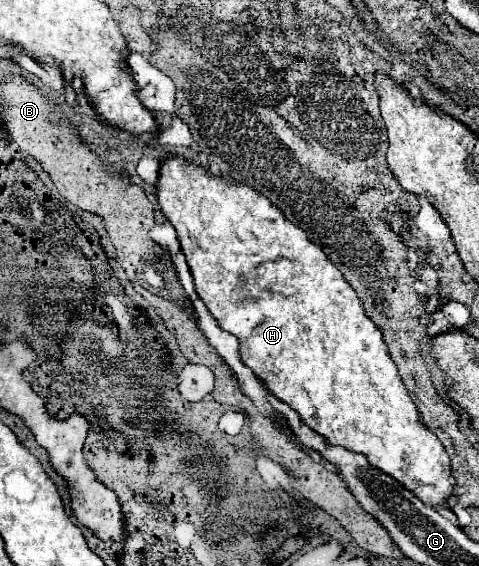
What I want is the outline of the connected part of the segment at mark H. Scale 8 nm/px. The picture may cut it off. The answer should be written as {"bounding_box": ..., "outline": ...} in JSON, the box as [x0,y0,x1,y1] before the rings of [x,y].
{"bounding_box":[156,156,454,508],"outline":[[[168,156],[162,166],[160,166],[160,176],[158,176],[158,184],[156,184],[156,196],[160,202],[160,210],[162,214],[172,222],[172,226],[176,228],[180,246],[186,254],[194,284],[196,284],[196,292],[198,296],[204,300],[204,304],[208,306],[208,310],[212,312],[212,316],[218,320],[220,328],[234,334],[240,340],[240,356],[242,362],[254,370],[254,374],[274,374],[278,380],[264,380],[268,390],[278,396],[282,402],[286,402],[290,408],[294,408],[300,414],[302,424],[310,426],[314,432],[318,432],[320,436],[324,436],[330,444],[338,444],[344,446],[346,450],[352,452],[362,452],[368,456],[368,460],[372,462],[372,466],[380,468],[382,472],[390,474],[392,478],[396,478],[400,484],[404,484],[408,490],[412,490],[420,500],[428,502],[428,506],[438,508],[438,506],[446,506],[448,498],[454,496],[454,478],[452,470],[450,470],[450,458],[442,446],[442,442],[424,428],[424,424],[418,420],[418,412],[414,402],[408,396],[408,390],[396,370],[396,364],[392,362],[390,354],[388,354],[388,346],[382,338],[382,332],[376,328],[376,324],[364,314],[362,302],[356,296],[356,292],[352,290],[352,286],[344,280],[342,272],[328,260],[328,256],[320,250],[320,246],[312,244],[306,236],[304,230],[300,230],[298,226],[294,226],[292,222],[288,222],[284,218],[284,212],[280,208],[276,208],[262,192],[256,192],[254,188],[242,184],[242,182],[226,182],[224,178],[214,176],[208,168],[204,168],[202,164],[190,162],[182,156]]]}

